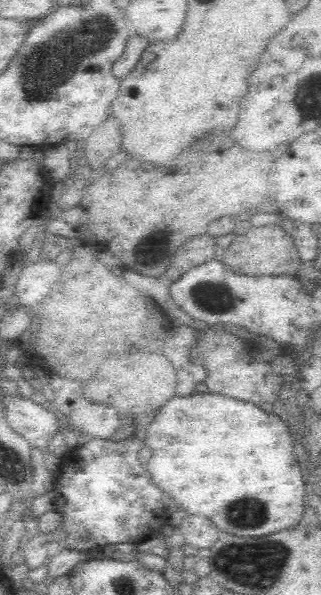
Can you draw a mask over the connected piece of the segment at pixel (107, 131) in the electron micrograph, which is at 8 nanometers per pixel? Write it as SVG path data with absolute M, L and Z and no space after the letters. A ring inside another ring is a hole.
M115 114L108 115L105 121L89 135L85 151L93 167L105 165L105 161L121 149L124 127Z

